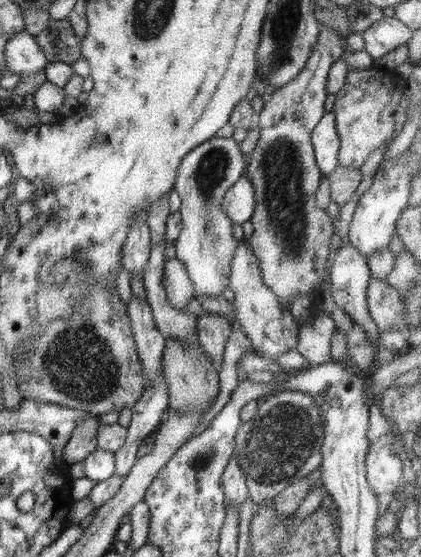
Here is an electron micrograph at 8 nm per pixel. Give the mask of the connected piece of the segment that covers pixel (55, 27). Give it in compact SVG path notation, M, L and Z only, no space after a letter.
M51 19L35 39L48 62L63 61L72 66L82 57L82 42L69 20Z

